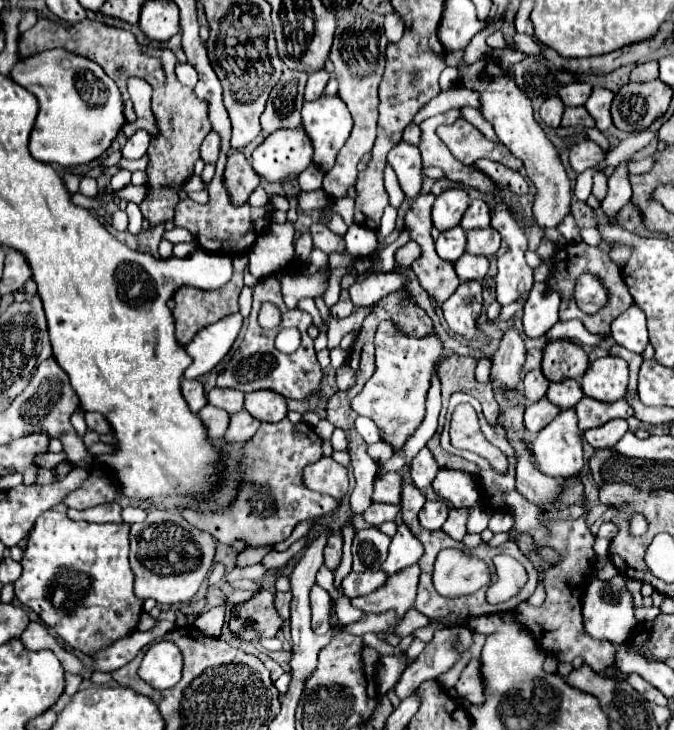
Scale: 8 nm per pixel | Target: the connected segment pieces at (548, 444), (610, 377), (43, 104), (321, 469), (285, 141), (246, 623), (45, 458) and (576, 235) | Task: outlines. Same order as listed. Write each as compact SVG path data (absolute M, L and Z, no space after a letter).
M564 409L556 419L546 425L532 449L538 461L538 469L550 477L570 477L582 473L582 435L578 429L578 417L574 409Z
M602 357L596 359L586 375L580 379L580 387L586 397L614 403L624 399L628 385L628 365L620 357Z
M48 49L36 55L18 59L14 69L10 71L10 79L14 79L14 83L30 91L40 103L38 119L30 133L30 153L34 159L42 163L56 163L60 167L90 163L92 159L100 157L110 147L110 143L114 141L114 137L120 133L122 125L126 123L122 115L122 109L124 109L122 95L116 83L102 71L98 63L86 57L74 55L70 51L62 51L62 49Z
M322 457L320 461L308 465L302 479L308 489L326 493L336 499L342 499L348 491L348 471L332 457Z
M298 127L294 131L274 131L274 135L268 135L264 139L264 143L258 145L252 153L252 169L268 183L296 179L310 165L312 165L312 143L310 143L308 135L302 133L302 127Z
M260 591L244 605L234 607L228 627L242 641L274 637L282 627L282 619L274 607L274 593Z
M63 451L60 453L49 452L36 456L34 458L34 464L38 465L39 467L51 469L56 467L64 460L66 460L66 454Z
M566 215L566 217L562 219L562 225L560 225L560 227L556 227L556 229L558 229L558 233L562 233L562 235L566 237L566 241L568 241L568 243L580 241L580 229L576 227L576 223L574 223L574 217Z

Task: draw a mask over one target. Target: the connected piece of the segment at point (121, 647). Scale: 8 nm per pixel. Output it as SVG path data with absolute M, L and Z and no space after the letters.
M158 621L150 631L144 631L144 633L134 631L132 635L118 639L110 647L106 647L94 655L94 669L96 671L114 671L114 669L130 663L144 645L148 645L156 639L162 639L164 633L172 631L172 629L174 629L174 623Z

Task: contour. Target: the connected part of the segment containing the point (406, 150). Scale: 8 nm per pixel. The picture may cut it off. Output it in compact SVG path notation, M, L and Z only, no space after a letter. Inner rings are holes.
M398 143L390 153L388 153L388 163L398 175L400 187L406 193L406 197L416 197L420 193L422 185L422 161L420 161L420 151L416 145L410 143Z

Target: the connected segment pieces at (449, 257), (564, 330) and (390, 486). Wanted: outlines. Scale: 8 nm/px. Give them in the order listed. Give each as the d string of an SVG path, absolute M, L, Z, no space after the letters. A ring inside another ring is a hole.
M460 227L442 231L440 237L436 239L436 253L444 259L444 261L458 261L466 251L466 233Z
M572 319L572 321L558 321L548 333L546 333L546 343L558 341L558 339L570 339L582 345L600 345L602 337L592 335L586 331L586 327L582 325L582 321Z
M384 473L376 477L374 481L374 493L372 493L372 503L400 503L400 487L402 479L398 473Z

